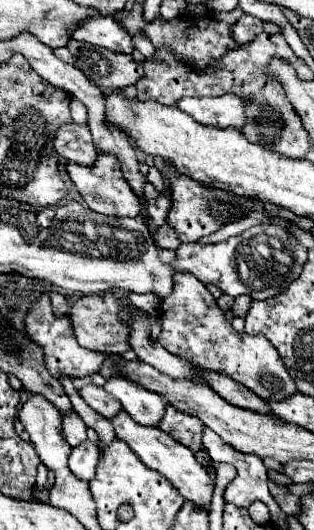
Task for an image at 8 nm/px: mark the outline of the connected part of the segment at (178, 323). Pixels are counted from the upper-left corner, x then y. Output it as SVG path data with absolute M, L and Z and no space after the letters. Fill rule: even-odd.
M175 274L175 288L171 296L161 302L159 318L159 344L165 346L165 350L171 350L171 354L191 358L191 362L205 370L227 374L263 400L285 400L297 392L293 378L289 376L279 352L271 346L271 342L263 338L263 334L237 332L225 318L225 312L217 306L215 298L195 276Z

